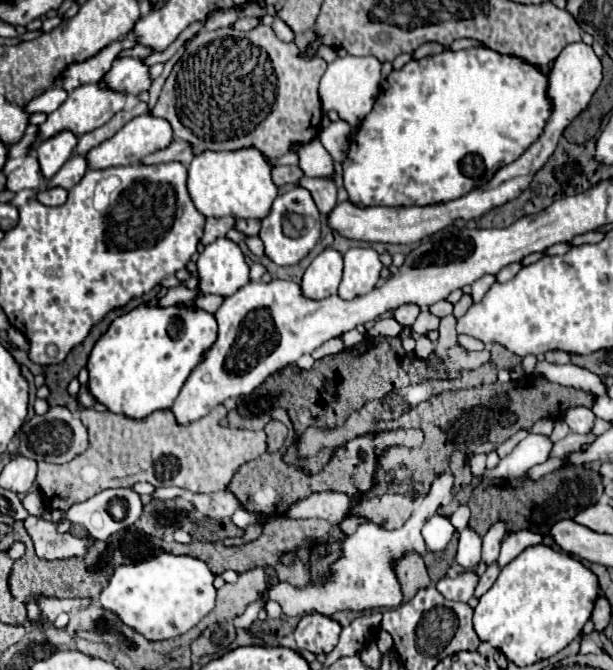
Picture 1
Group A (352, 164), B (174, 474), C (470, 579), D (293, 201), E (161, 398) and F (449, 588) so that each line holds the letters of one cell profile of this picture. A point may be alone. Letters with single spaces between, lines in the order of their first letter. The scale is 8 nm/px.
A
B
C F
D
E

